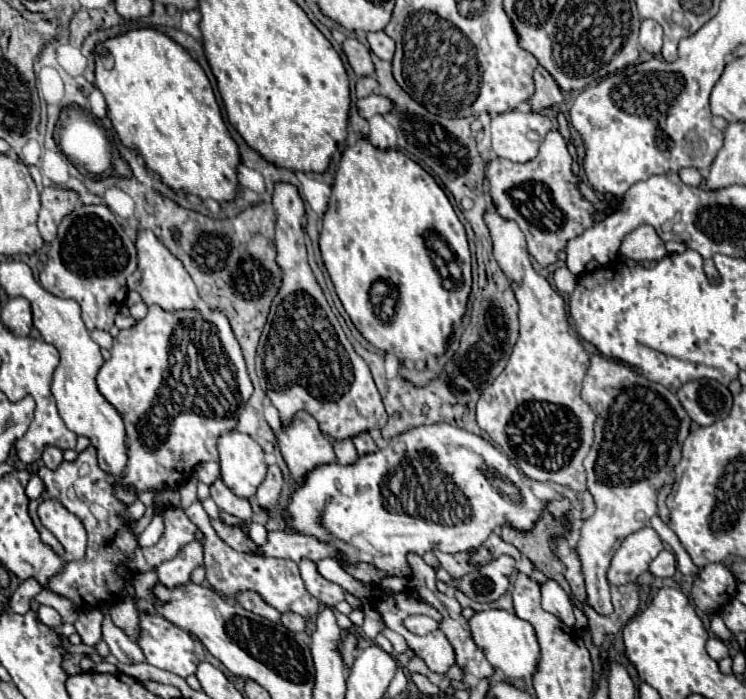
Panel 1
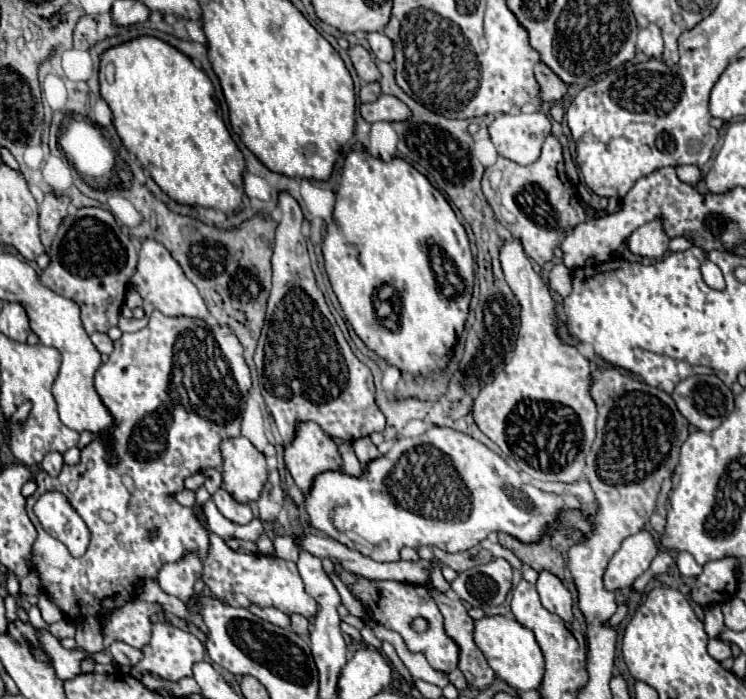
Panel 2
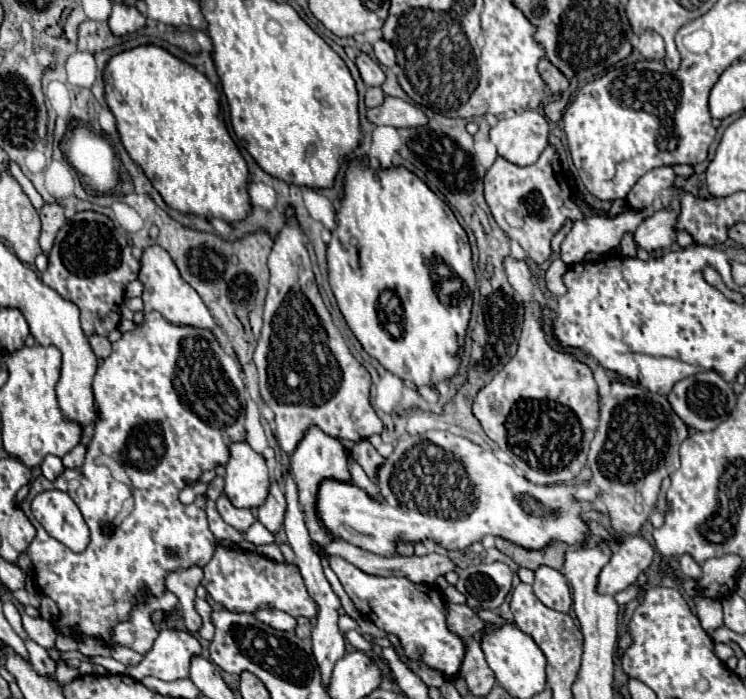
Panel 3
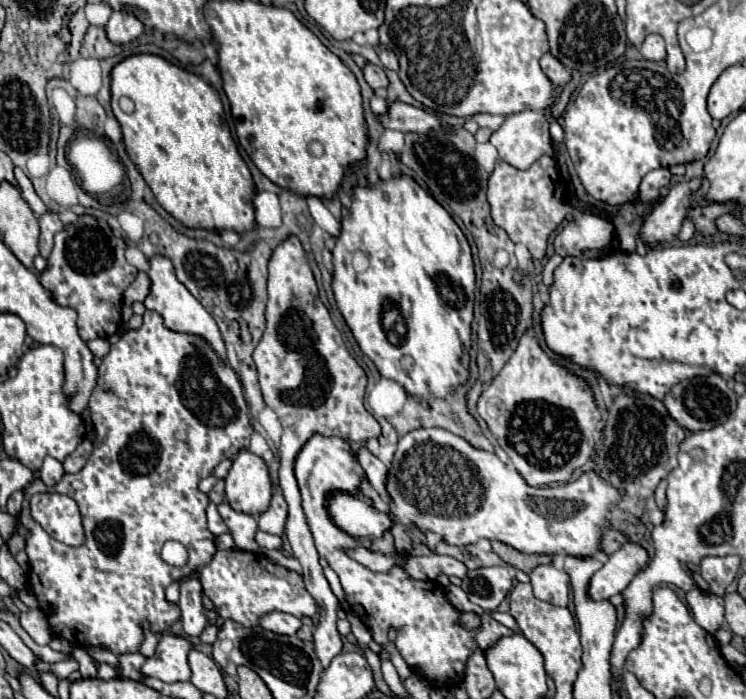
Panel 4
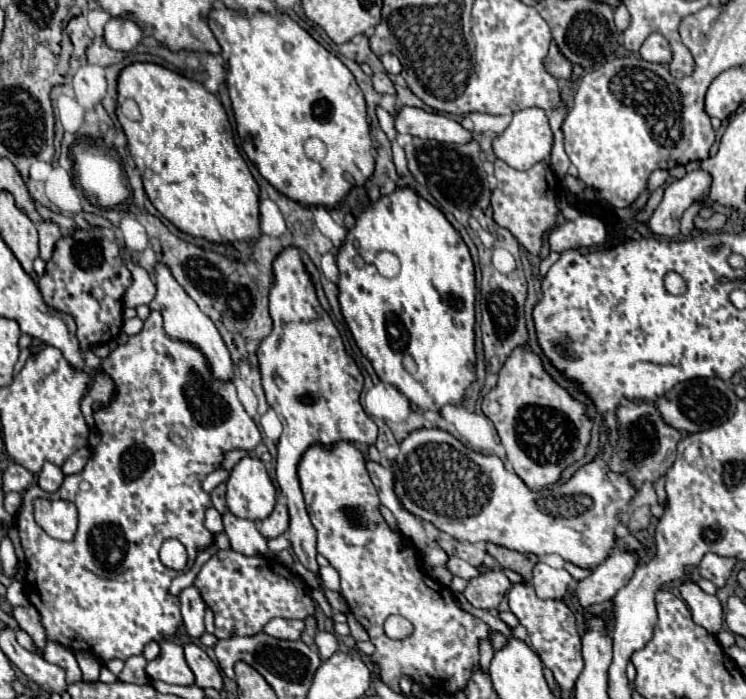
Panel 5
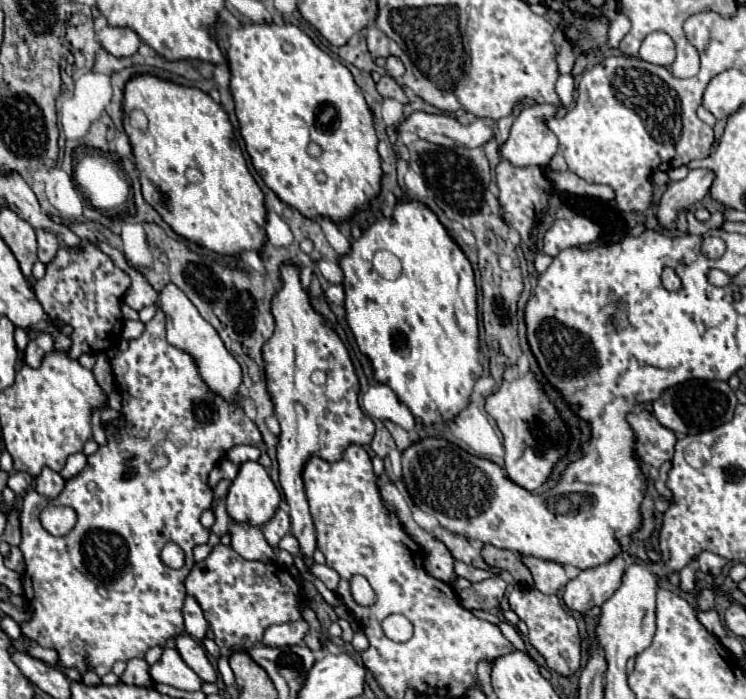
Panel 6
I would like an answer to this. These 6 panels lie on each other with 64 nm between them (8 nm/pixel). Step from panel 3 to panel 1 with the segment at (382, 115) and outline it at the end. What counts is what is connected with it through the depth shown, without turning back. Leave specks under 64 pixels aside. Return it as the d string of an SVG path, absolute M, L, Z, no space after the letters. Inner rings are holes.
M372 94L368 98L358 100L356 108L358 108L358 114L362 118L370 120L374 114L388 114L388 112L392 112L392 100L388 100L386 96L380 96L380 94Z

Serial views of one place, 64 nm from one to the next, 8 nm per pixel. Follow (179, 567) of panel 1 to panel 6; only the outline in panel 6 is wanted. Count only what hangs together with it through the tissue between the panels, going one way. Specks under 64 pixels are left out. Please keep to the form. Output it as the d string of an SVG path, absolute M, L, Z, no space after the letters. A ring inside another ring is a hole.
M186 596L186 602L184 602L184 624L186 624L186 632L190 636L194 636L196 640L204 640L206 632L208 632L208 622L204 620L204 614L202 614L202 608L198 606L198 602L192 598L192 596Z

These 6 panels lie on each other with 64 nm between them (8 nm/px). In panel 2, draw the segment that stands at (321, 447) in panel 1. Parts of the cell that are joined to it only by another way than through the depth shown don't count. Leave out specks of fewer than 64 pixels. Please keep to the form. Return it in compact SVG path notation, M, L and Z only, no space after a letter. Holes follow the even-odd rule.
M316 422L298 424L296 436L284 454L286 468L290 470L294 484L302 494L312 488L312 482L320 472L342 470L338 444L326 436L326 432Z

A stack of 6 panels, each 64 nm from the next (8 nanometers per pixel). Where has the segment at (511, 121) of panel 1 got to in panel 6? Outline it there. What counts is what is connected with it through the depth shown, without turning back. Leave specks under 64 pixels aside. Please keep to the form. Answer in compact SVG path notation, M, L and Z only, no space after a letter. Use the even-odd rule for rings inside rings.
M538 104L522 110L516 122L512 124L506 144L500 146L500 154L514 166L546 166L558 150L558 138L554 136L552 130L548 130L544 120L556 112L558 112L556 104Z

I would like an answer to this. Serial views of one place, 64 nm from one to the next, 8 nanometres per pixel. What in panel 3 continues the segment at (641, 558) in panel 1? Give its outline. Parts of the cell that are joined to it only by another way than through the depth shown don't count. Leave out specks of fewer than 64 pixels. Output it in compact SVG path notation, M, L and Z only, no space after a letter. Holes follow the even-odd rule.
M630 536L612 552L610 562L602 568L598 576L596 590L600 594L618 594L636 582L654 558L652 546L642 536Z

